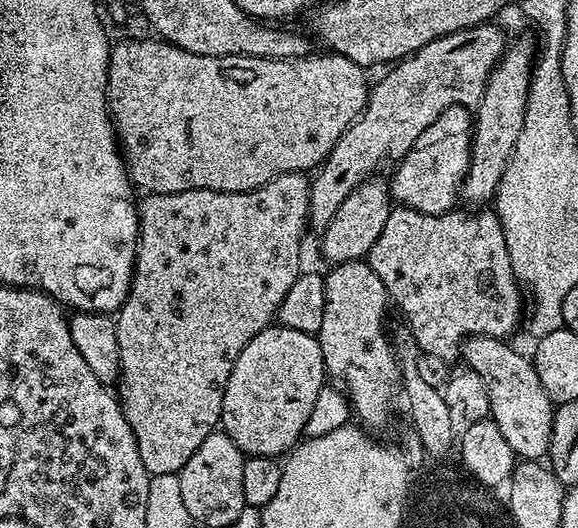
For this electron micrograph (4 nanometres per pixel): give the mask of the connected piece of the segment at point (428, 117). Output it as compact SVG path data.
M488 23L439 37L410 57L392 64L386 70L388 73L376 85L374 82L370 86L363 112L347 128L345 135L337 139L327 160L310 178L310 232L322 235L333 215L337 215L337 207L349 199L351 192L363 181L374 178L378 174L375 172L379 164L387 156L392 159L403 157L409 147L417 143L417 135L421 135L421 131L425 131L425 127L429 127L441 111L454 105L478 106L479 100L486 94L487 80L502 57L504 48L502 31L495 23Z

